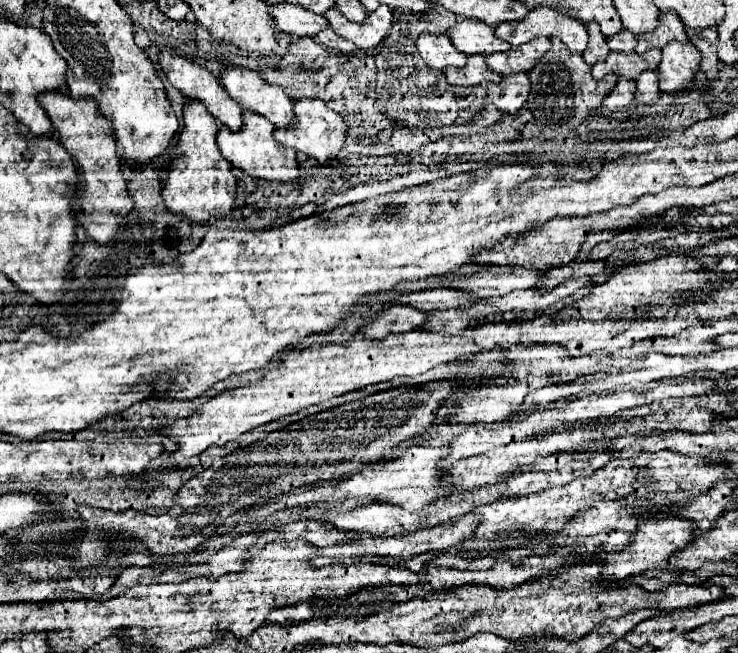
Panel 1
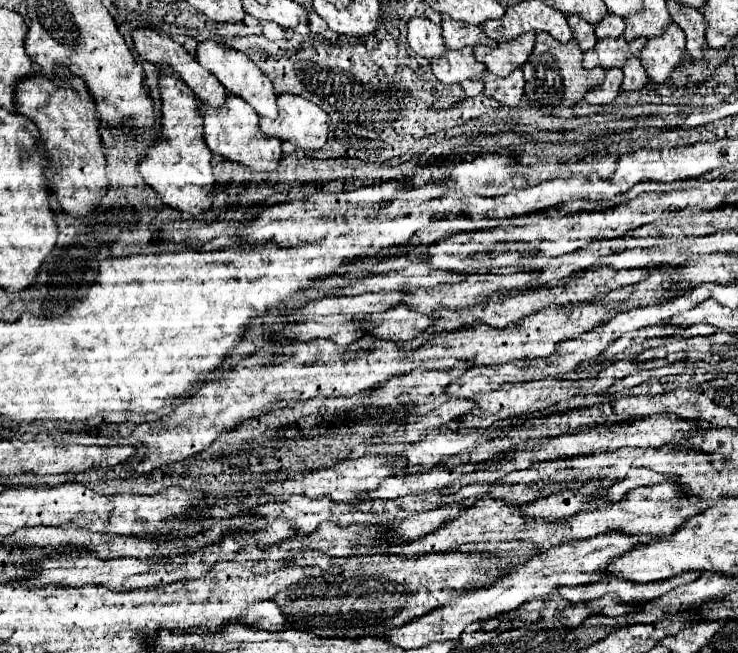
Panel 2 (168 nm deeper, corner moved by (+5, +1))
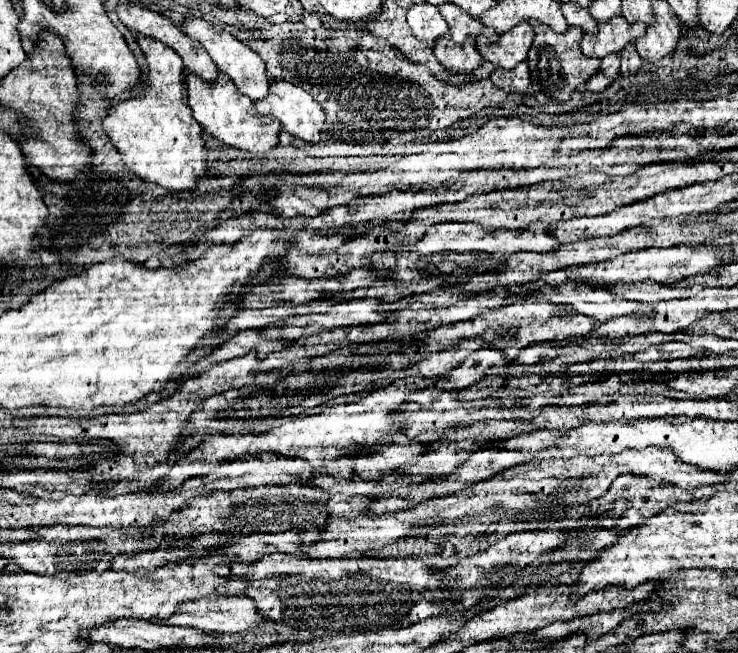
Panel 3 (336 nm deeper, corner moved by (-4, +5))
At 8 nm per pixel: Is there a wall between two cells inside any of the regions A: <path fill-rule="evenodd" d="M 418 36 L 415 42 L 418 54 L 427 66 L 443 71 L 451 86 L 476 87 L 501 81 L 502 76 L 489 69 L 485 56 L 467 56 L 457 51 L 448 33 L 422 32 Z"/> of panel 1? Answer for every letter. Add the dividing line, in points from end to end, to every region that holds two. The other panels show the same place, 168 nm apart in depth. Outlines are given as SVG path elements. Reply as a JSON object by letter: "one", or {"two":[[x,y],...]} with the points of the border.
{"A":{"two":[[467,56],[462,67],[445,66],[441,70]]}}

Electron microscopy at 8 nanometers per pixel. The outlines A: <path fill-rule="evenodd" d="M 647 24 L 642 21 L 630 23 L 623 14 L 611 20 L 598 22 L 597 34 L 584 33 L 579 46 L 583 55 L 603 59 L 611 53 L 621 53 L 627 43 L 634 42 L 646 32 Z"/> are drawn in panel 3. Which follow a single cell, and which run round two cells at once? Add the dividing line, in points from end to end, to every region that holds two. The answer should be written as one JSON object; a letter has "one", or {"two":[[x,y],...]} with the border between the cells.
{"A":"one"}

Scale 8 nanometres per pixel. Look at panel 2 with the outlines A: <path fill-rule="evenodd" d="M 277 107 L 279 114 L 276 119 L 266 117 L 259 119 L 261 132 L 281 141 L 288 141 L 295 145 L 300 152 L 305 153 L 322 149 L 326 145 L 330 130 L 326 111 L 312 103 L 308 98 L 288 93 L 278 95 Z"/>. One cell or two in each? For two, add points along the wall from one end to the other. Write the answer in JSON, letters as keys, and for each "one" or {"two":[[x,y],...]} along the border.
{"A":"one"}

